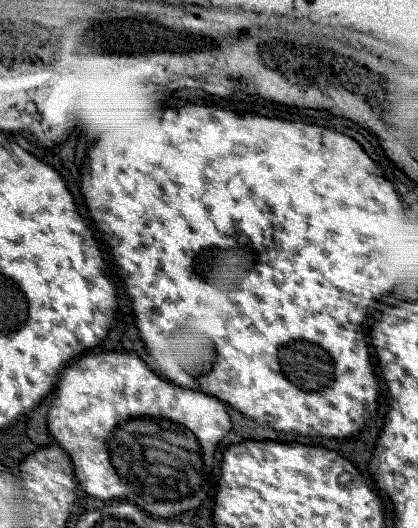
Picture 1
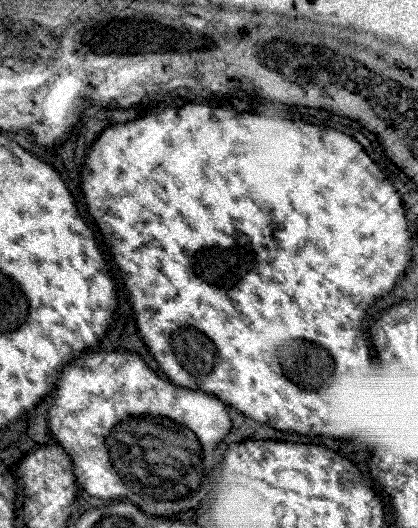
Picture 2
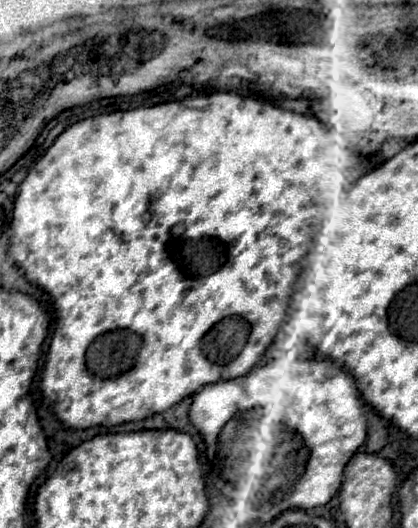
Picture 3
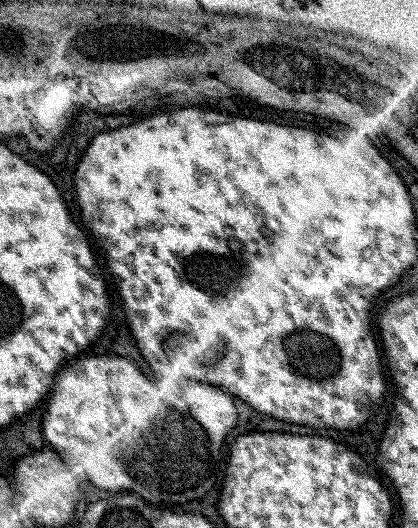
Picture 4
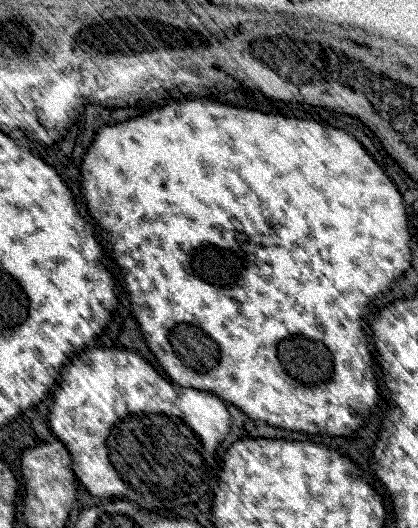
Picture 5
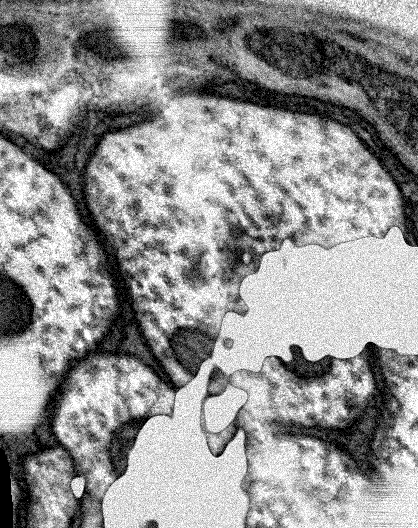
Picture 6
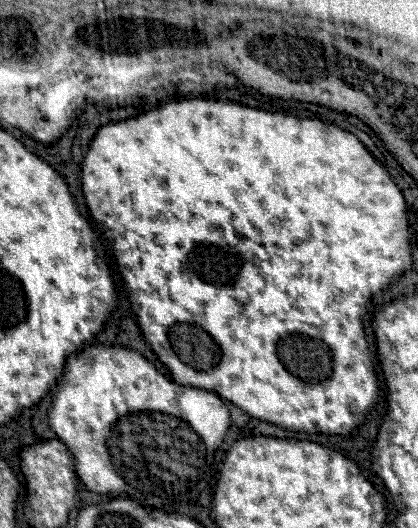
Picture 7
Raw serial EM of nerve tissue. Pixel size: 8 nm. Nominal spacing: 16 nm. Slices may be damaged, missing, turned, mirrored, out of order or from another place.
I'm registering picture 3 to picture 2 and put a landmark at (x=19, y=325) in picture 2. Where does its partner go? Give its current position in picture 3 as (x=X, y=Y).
(x=396, y=334)

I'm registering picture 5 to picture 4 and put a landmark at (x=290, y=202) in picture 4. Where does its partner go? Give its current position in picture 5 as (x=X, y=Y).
(x=295, y=194)

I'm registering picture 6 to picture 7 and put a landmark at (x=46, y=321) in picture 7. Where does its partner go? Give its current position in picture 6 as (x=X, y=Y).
(x=49, y=328)

